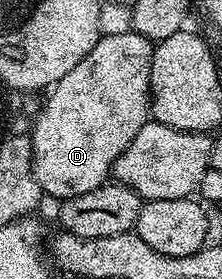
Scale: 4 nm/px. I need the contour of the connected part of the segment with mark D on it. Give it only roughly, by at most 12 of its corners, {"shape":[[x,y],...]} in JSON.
{"shape":[[101,35],[31,125],[56,202],[90,194],[150,120],[153,41]]}

